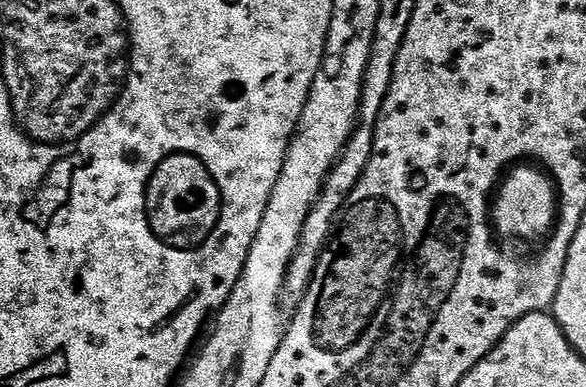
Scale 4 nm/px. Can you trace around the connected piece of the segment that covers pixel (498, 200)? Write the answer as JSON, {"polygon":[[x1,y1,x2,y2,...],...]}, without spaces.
{"polygon":[[517,164,504,175,495,191,491,202,491,225,502,239,544,239,557,221,558,205,557,187,548,173,533,164]]}

